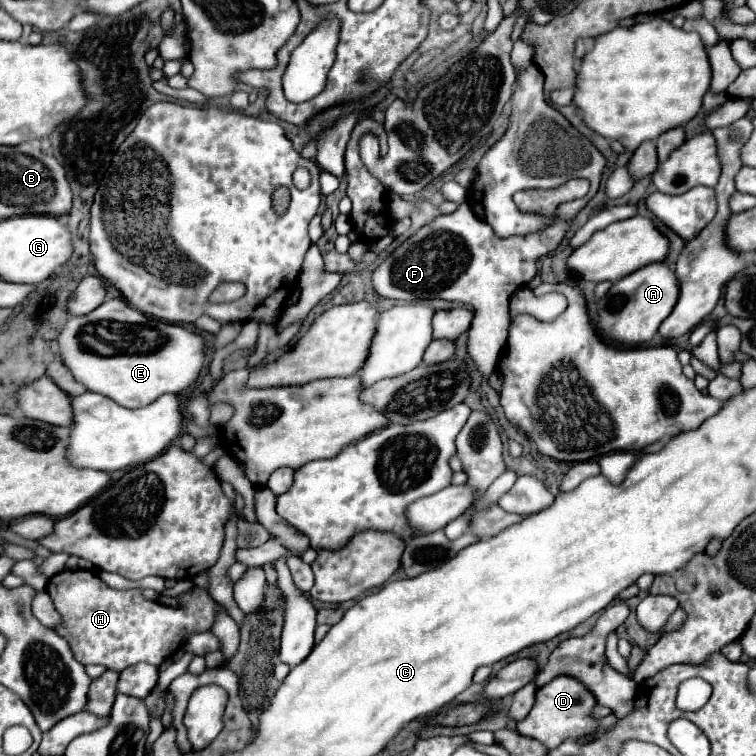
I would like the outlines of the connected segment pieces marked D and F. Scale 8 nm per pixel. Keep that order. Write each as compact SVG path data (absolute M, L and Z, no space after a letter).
M558 676L552 682L548 682L546 686L536 690L536 702L532 706L532 710L528 712L528 716L518 722L518 732L526 738L534 738L538 742L542 742L548 750L558 748L564 740L568 738L584 738L584 736L592 736L598 730L612 730L616 726L616 716L606 716L606 718L594 718L592 716L592 708L594 708L594 694L588 692L588 688L572 678L572 676Z
M462 204L456 212L440 214L422 226L392 254L388 254L372 272L372 286L382 298L404 302L440 298L472 306L476 316L468 330L466 350L476 370L488 378L506 346L510 296L536 276L536 260L554 252L570 226L572 220L556 220L534 234L498 238L486 222L476 218L468 204Z

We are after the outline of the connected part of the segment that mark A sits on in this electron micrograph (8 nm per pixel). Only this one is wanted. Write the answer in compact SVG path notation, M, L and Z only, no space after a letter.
M654 262L630 276L614 282L606 296L598 302L596 330L610 344L638 346L652 340L662 320L672 312L678 298L678 282L672 268L666 262Z

